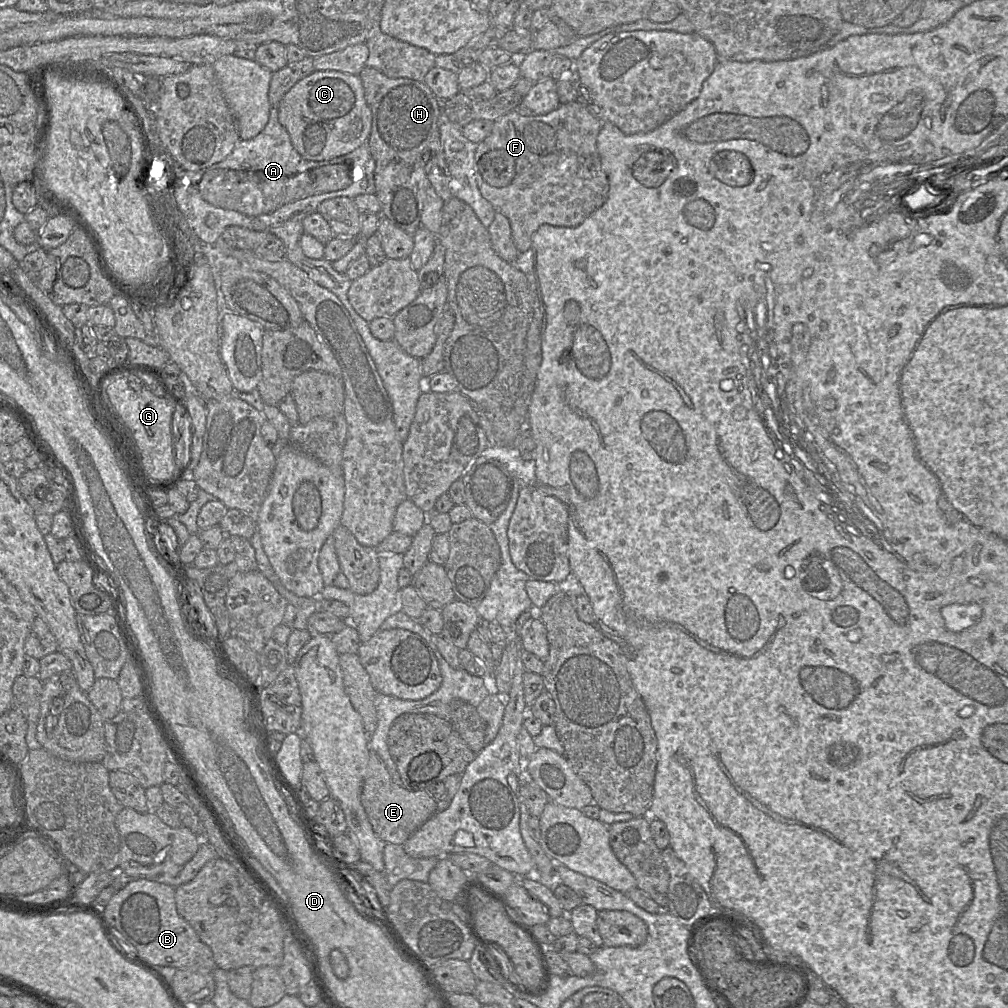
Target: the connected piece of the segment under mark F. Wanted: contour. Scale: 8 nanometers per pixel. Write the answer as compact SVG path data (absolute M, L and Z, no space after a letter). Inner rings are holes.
M578 99L573 102L560 104L559 107L544 115L524 115L518 110L513 110L494 121L493 129L489 136L478 143L474 157L474 172L481 195L491 203L496 212L505 215L510 221L512 240L519 252L526 252L532 247L532 236L544 224L560 227L576 227L600 208L607 199L609 183L601 166L597 150L597 136L601 130L602 122L594 117L585 105Z

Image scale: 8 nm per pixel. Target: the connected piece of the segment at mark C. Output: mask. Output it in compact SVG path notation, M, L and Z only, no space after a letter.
M314 71L298 81L282 98L278 118L295 150L311 161L329 160L354 151L367 143L372 126L372 112L366 102L360 77L339 71Z

